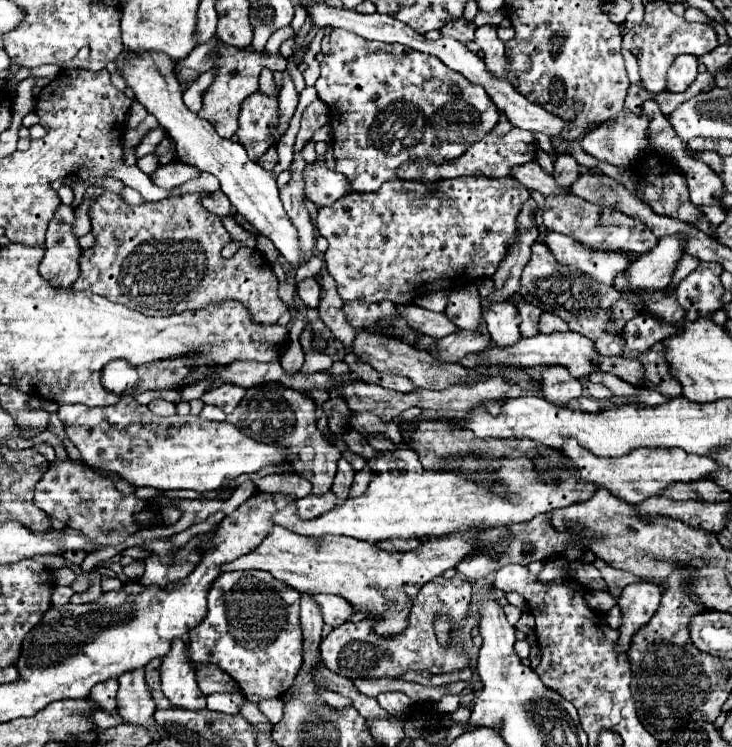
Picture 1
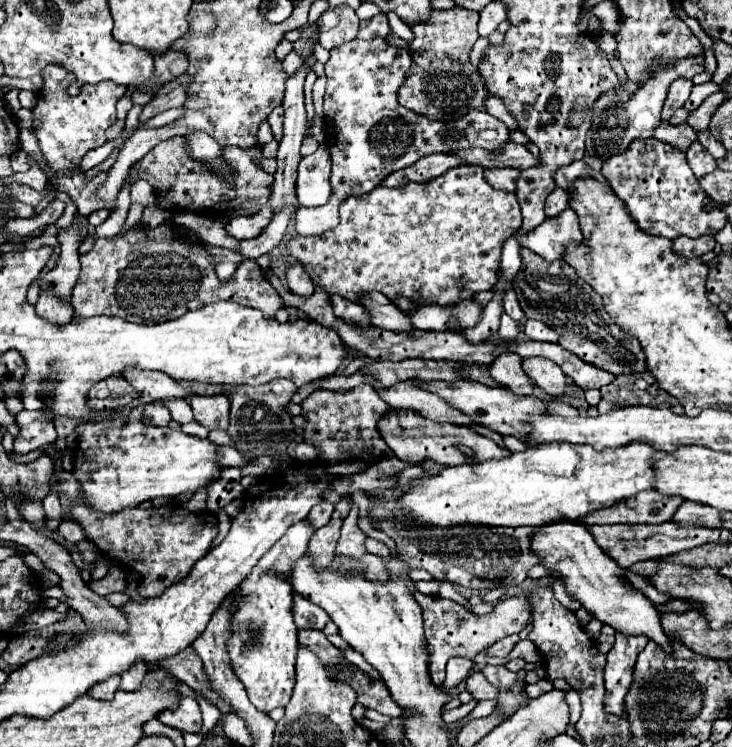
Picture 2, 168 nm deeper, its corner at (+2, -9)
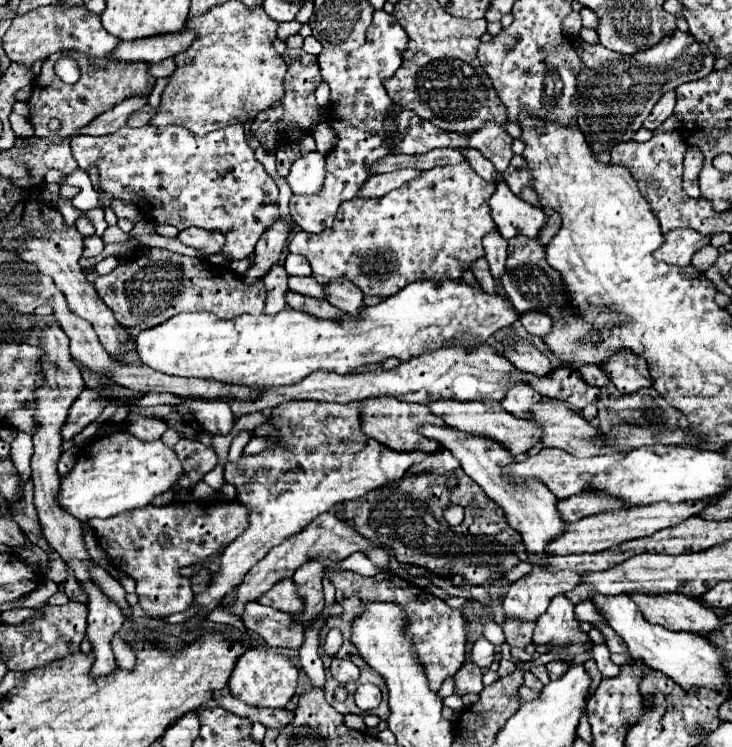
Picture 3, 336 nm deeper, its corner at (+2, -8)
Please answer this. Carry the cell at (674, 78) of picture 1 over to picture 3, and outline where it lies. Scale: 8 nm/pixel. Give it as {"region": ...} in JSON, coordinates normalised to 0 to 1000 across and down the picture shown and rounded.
{"region":[[[910,122],[910,124],[904,127],[904,133],[899,135],[899,141],[893,143],[893,149],[888,151],[885,162],[880,162],[880,170],[891,173],[891,175],[893,175],[896,170],[902,170],[902,167],[918,154],[921,141],[923,141],[923,122]]]}

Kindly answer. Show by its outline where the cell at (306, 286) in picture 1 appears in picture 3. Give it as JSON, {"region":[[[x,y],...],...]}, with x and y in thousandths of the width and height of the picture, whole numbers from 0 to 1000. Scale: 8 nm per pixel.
{"region":[[[393,341],[391,344],[391,352],[388,352],[388,360],[393,368],[404,368],[404,371],[421,371],[426,363],[423,363],[423,355],[415,344],[410,341]]]}

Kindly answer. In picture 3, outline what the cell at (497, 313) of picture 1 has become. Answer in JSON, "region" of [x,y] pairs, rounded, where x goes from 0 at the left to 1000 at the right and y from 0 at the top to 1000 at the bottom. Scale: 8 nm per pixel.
{"region":[[[705,510],[705,513],[694,521],[694,526],[691,526],[691,531],[683,537],[683,542],[686,542],[694,553],[699,553],[699,556],[705,556],[705,558],[710,558],[710,561],[721,561],[721,548],[724,548],[732,537],[738,537],[738,526],[732,526],[732,521],[730,521],[724,513],[719,513],[719,510]]]}

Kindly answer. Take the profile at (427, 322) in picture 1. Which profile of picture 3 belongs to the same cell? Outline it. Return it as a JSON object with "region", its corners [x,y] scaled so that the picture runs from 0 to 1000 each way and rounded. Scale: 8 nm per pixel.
{"region":[[[454,376],[445,382],[448,403],[464,414],[470,414],[481,424],[492,424],[497,408],[497,392],[481,376]]]}

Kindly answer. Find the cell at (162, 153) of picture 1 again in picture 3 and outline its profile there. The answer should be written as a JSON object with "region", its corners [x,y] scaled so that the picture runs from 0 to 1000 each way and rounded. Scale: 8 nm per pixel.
{"region":[[[208,167],[189,173],[169,170],[139,183],[104,181],[98,183],[96,194],[107,224],[120,226],[126,218],[131,218],[139,256],[183,272],[199,296],[238,301],[246,309],[262,301],[303,309],[309,315],[309,328],[303,336],[314,341],[314,347],[333,347],[344,341],[355,312],[361,312],[361,307],[380,293],[380,250],[363,232],[361,221],[347,210],[347,199],[339,194],[328,167],[290,175],[279,183],[257,178],[240,167],[232,167],[230,173],[213,173]]]}

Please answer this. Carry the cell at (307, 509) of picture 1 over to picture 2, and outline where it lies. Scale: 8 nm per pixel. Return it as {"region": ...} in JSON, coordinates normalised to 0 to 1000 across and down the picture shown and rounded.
{"region":[[[421,696],[399,701],[328,782],[328,801],[322,822],[317,825],[311,873],[320,900],[333,916],[342,940],[361,956],[377,945],[391,945],[393,934],[399,932],[407,841],[399,827],[399,784],[393,784],[393,774],[383,776],[383,768],[393,768],[393,763],[399,763],[399,752],[415,742],[426,715],[429,707],[421,701]]]}

